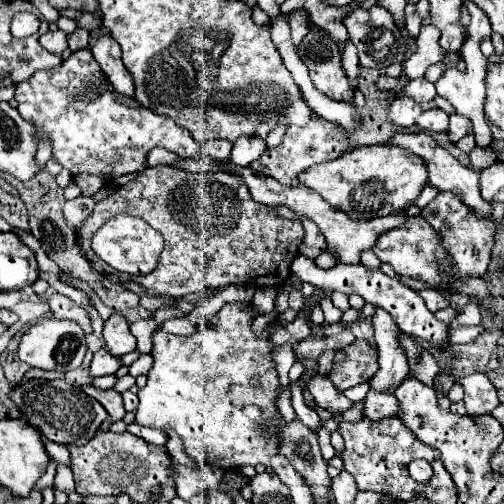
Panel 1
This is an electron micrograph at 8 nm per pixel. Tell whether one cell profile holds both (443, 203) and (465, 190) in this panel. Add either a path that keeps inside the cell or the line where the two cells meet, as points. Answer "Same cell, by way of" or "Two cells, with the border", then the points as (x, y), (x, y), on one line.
Two cells, with the border (439, 191), (446, 191), (456, 195), (465, 205), (469, 206), (469, 209), (472, 209), (477, 214), (477, 217), (491, 216)

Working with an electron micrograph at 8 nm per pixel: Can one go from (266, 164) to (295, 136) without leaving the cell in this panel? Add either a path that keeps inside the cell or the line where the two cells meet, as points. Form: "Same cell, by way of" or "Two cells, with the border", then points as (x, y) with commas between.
Same cell, by way of (291, 156)

